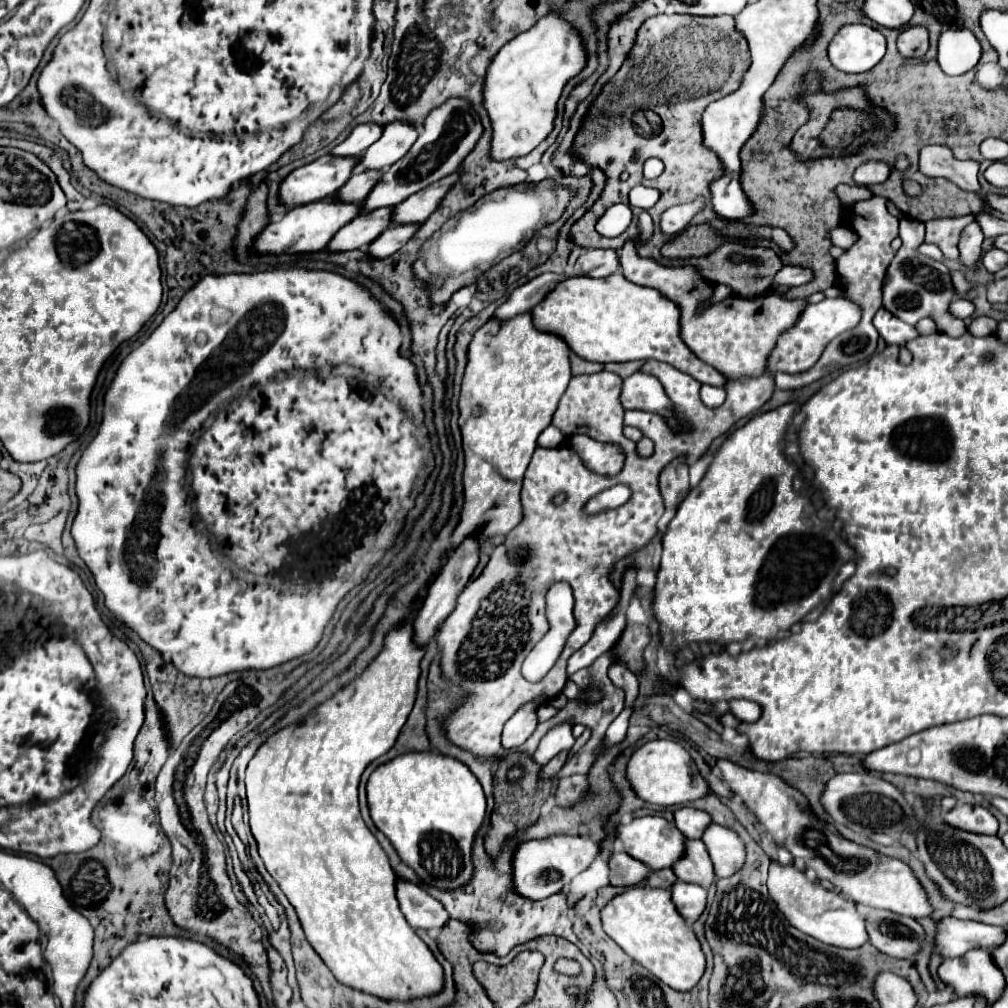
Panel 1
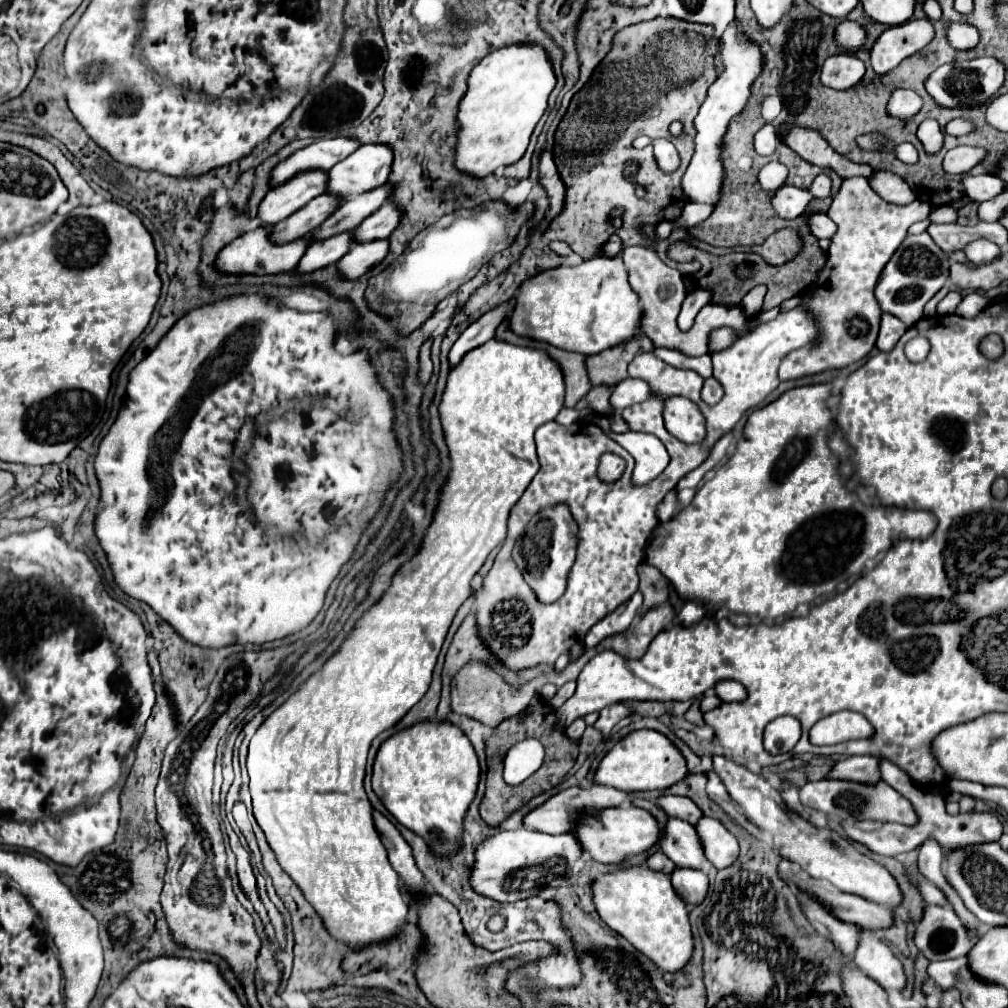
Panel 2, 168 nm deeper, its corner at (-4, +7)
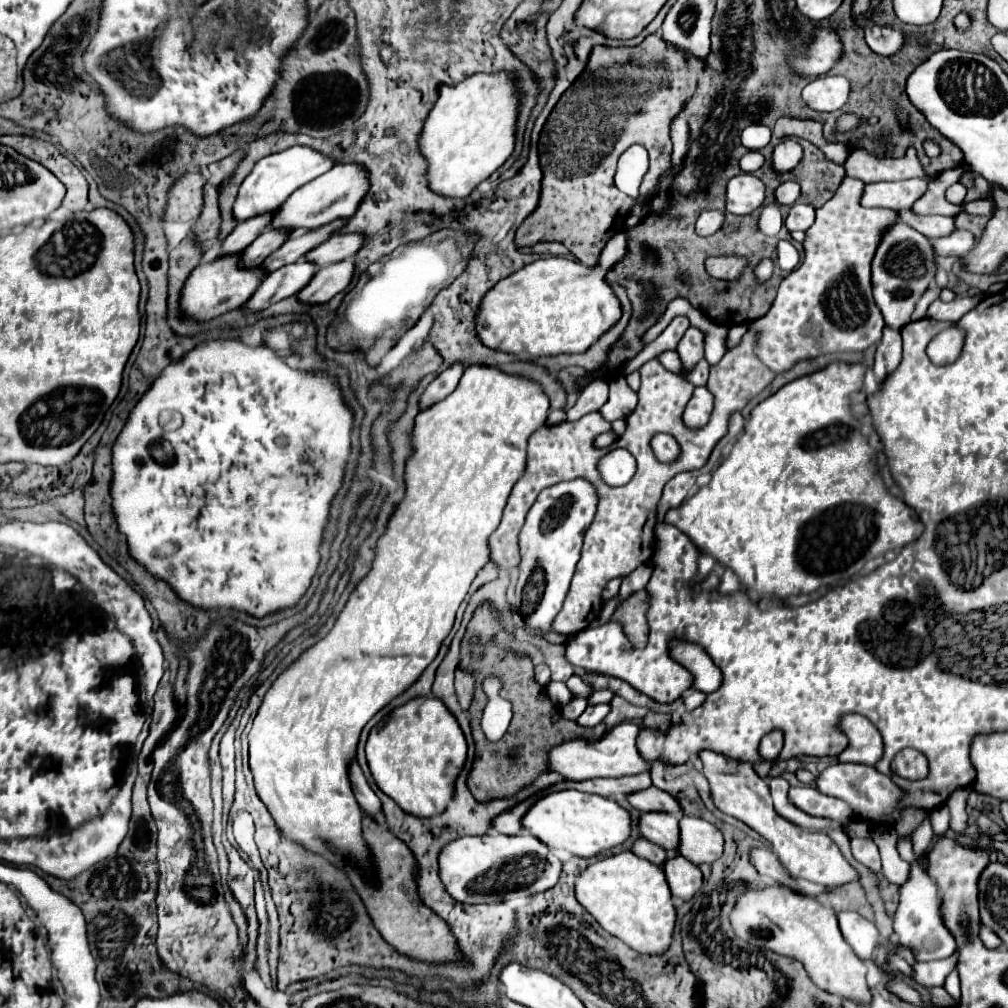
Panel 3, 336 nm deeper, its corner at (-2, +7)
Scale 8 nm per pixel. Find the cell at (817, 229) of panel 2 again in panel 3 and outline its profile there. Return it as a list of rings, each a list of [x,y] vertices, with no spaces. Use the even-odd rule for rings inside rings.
[[[795,203],[785,219],[785,227],[789,231],[807,231],[815,221],[815,209],[811,205]]]

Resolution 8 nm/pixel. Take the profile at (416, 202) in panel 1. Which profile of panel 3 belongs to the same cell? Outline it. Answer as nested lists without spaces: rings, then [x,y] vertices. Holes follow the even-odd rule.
[[[347,233],[347,235],[335,235],[325,239],[323,243],[319,243],[319,247],[313,247],[305,261],[315,263],[317,267],[325,267],[331,263],[339,263],[339,261],[347,261],[349,257],[353,257],[359,247],[363,245],[363,239],[357,233]]]

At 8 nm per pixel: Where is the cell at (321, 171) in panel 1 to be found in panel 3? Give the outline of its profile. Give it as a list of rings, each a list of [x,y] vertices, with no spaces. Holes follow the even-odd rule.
[[[259,215],[255,219],[247,219],[247,221],[239,223],[231,231],[231,235],[221,243],[219,255],[223,257],[223,255],[233,255],[233,253],[243,251],[247,245],[251,245],[255,241],[255,237],[259,233],[263,233],[267,229],[269,221],[271,221],[271,215]]]

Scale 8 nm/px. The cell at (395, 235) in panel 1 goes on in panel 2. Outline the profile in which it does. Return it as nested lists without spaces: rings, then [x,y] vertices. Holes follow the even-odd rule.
[[[375,239],[373,243],[355,243],[351,251],[339,259],[337,267],[343,277],[357,279],[371,267],[379,265],[389,253],[389,239]]]

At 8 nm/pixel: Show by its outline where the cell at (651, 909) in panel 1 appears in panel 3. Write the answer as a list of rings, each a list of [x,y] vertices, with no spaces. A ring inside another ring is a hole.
[[[621,851],[617,855],[609,855],[583,869],[575,881],[575,897],[607,933],[619,937],[635,951],[655,955],[655,953],[663,953],[671,945],[671,935],[675,927],[675,907],[663,869],[643,857],[637,857],[633,851]]]

